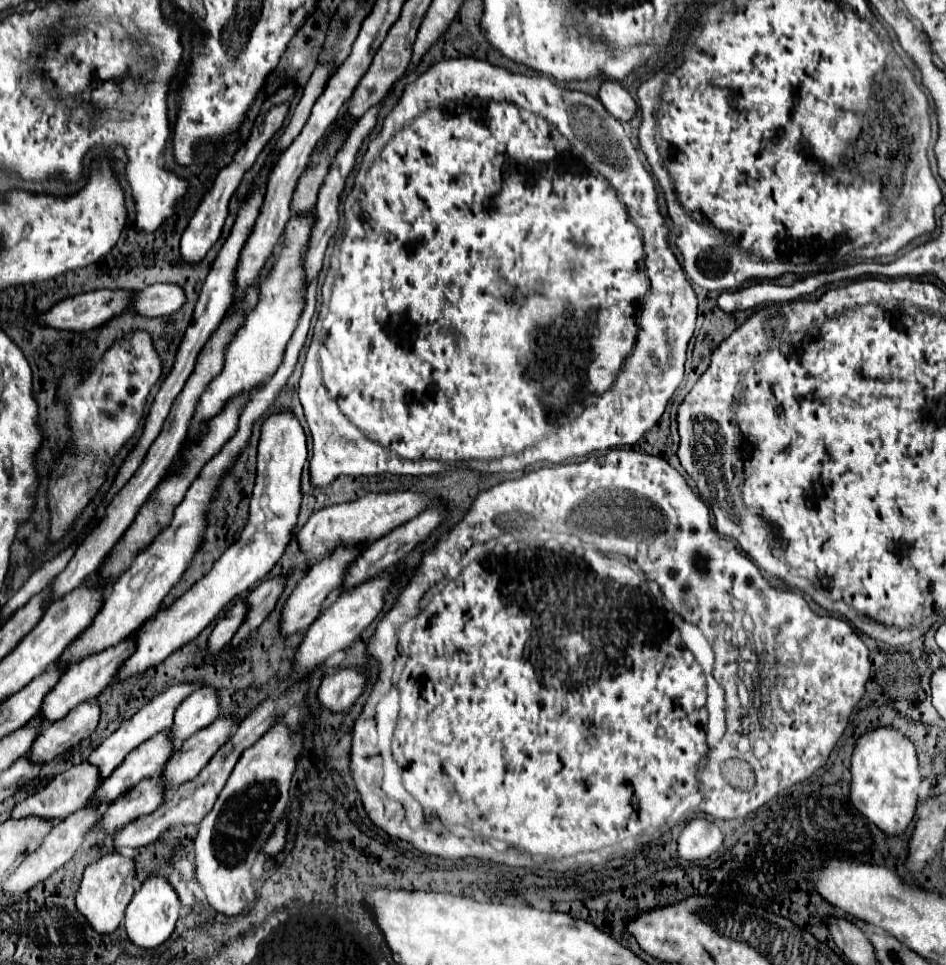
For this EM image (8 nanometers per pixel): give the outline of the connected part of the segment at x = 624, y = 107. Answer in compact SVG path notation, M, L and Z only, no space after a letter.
M604 83L600 87L600 101L606 107L606 111L618 119L618 121L632 121L636 117L636 101L630 97L626 89L622 89L618 83Z

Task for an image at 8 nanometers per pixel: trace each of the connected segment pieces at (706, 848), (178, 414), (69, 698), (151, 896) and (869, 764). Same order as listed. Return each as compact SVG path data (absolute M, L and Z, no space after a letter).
M694 819L678 837L678 853L688 863L704 861L722 847L722 841L724 835L714 823L706 819Z
M256 279L256 283L252 283L252 291L248 291L248 295L244 295L244 299L240 299L240 303L234 303L232 309L228 311L228 315L224 317L224 321L220 323L220 327L214 331L214 335L208 339L208 343L204 345L204 349L200 351L198 355L198 361L196 361L196 367L194 367L194 373L188 377L184 389L180 391L180 395L176 397L172 409L170 409L170 415L168 419L164 421L164 427L160 431L160 435L154 439L154 443L150 445L142 465L138 467L138 471L132 475L132 479L116 493L116 497L110 501L110 505L106 507L106 515L102 519L102 523L80 543L80 547L76 549L74 557L70 559L68 567L52 581L50 585L50 599L48 599L48 605L62 599L64 595L68 595L70 591L74 591L80 583L84 583L86 577L90 577L102 563L102 559L108 555L108 551L114 547L114 543L122 537L122 533L128 529L128 525L132 523L136 511L140 509L140 505L144 503L144 499L148 497L148 493L158 485L158 481L164 477L164 473L168 471L168 467L174 463L182 443L186 441L188 437L188 429L190 429L190 421L192 421L192 415L196 413L196 403L200 401L200 395L204 393L204 389L208 389L208 381L212 381L220 369L224 369L224 347L226 343L232 343L232 335L236 335L236 331L242 327L242 321L244 321L244 315L248 315L248 309L256 307L256 295L260 293L260 279Z
M132 635L126 637L124 641L120 641L116 647L104 649L102 653L90 655L88 659L72 665L56 683L56 687L52 687L52 691L48 691L48 695L44 697L38 715L42 717L42 723L56 723L62 717L66 717L74 707L78 707L80 703L92 703L96 701L96 697L108 687L108 683L112 681L114 673L118 671L118 667L134 653L134 639Z
M150 875L140 891L134 893L134 899L130 901L128 909L126 909L126 931L128 937L134 945L138 947L158 947L160 943L164 943L176 925L176 919L180 917L180 899L172 887L172 883L168 883L168 879L164 875Z
M880 727L862 735L852 755L852 805L868 817L886 835L904 835L914 821L918 787L920 787L918 757L914 745L894 727Z

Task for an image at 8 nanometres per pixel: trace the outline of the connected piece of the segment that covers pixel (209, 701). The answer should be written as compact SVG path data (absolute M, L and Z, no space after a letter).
M212 687L196 689L176 709L176 719L174 719L172 727L168 729L172 743L176 747L180 747L196 731L208 727L208 723L212 723L216 717L218 717L216 689L212 689Z

